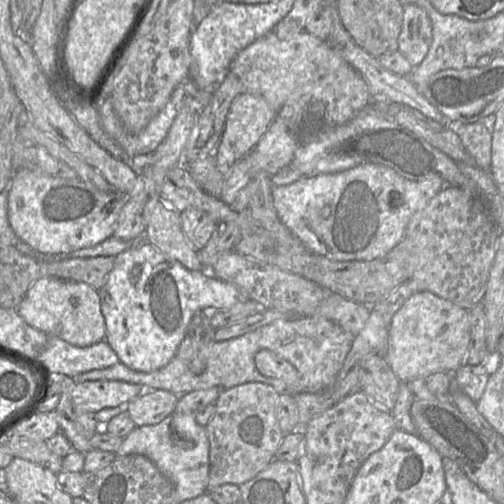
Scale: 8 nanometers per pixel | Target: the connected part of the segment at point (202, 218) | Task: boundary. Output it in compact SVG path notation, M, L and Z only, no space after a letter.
M197 208L179 213L187 240L195 250L200 251L210 239L217 222L207 212Z

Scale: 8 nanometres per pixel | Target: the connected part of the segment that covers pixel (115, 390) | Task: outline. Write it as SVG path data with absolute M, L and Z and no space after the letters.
M117 380L77 382L71 392L74 411L96 413L103 408L128 404L143 394L145 387Z

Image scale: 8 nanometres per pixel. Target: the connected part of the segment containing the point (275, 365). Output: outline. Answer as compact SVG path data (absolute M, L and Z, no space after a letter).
M265 349L257 352L254 360L257 370L262 375L286 384L285 394L297 395L303 392L298 371L286 360Z

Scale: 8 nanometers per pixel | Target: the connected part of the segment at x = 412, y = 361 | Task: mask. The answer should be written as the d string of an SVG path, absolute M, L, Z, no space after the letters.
M421 291L411 295L393 316L388 335L385 360L401 382L425 378L438 372L453 374L466 361L470 342L468 310L459 307L431 292Z

